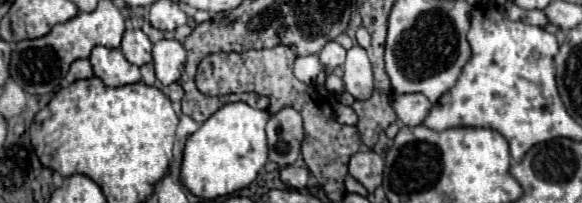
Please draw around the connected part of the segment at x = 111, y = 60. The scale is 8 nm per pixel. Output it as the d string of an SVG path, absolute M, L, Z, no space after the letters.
M96 46L90 54L90 64L94 76L98 76L106 86L126 86L140 82L140 68L130 64L120 48Z

